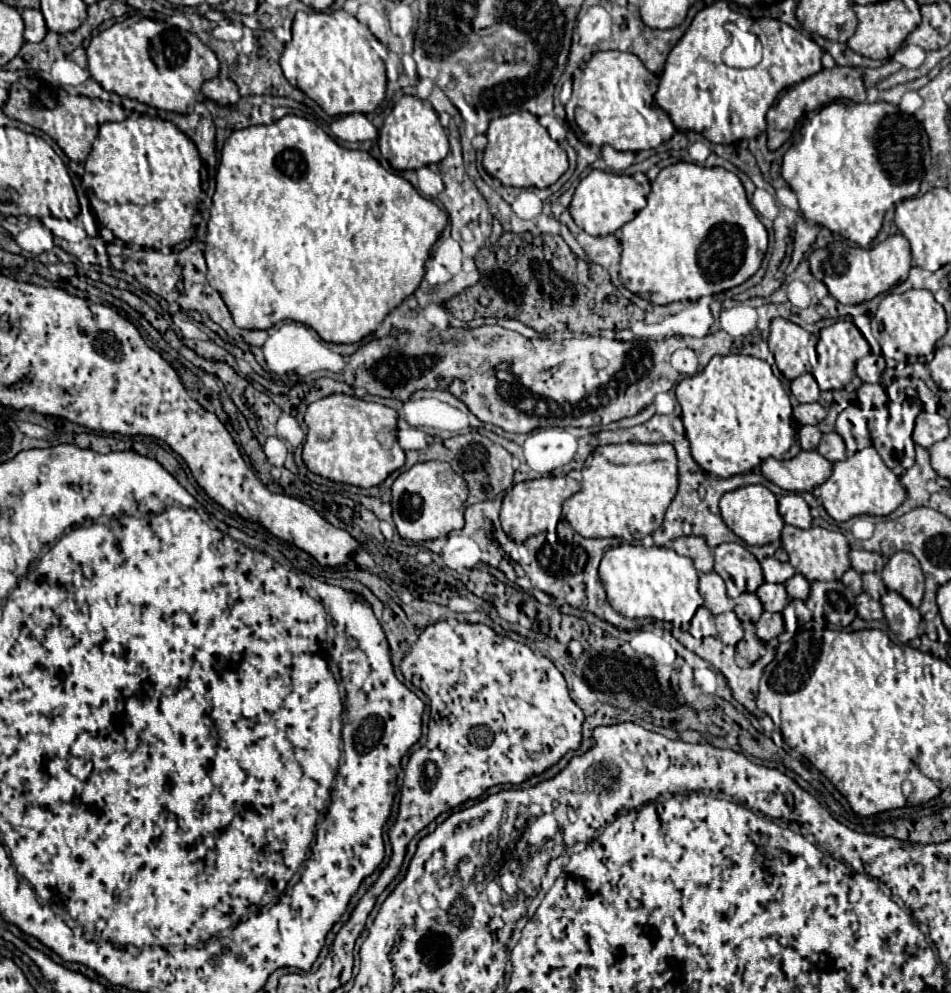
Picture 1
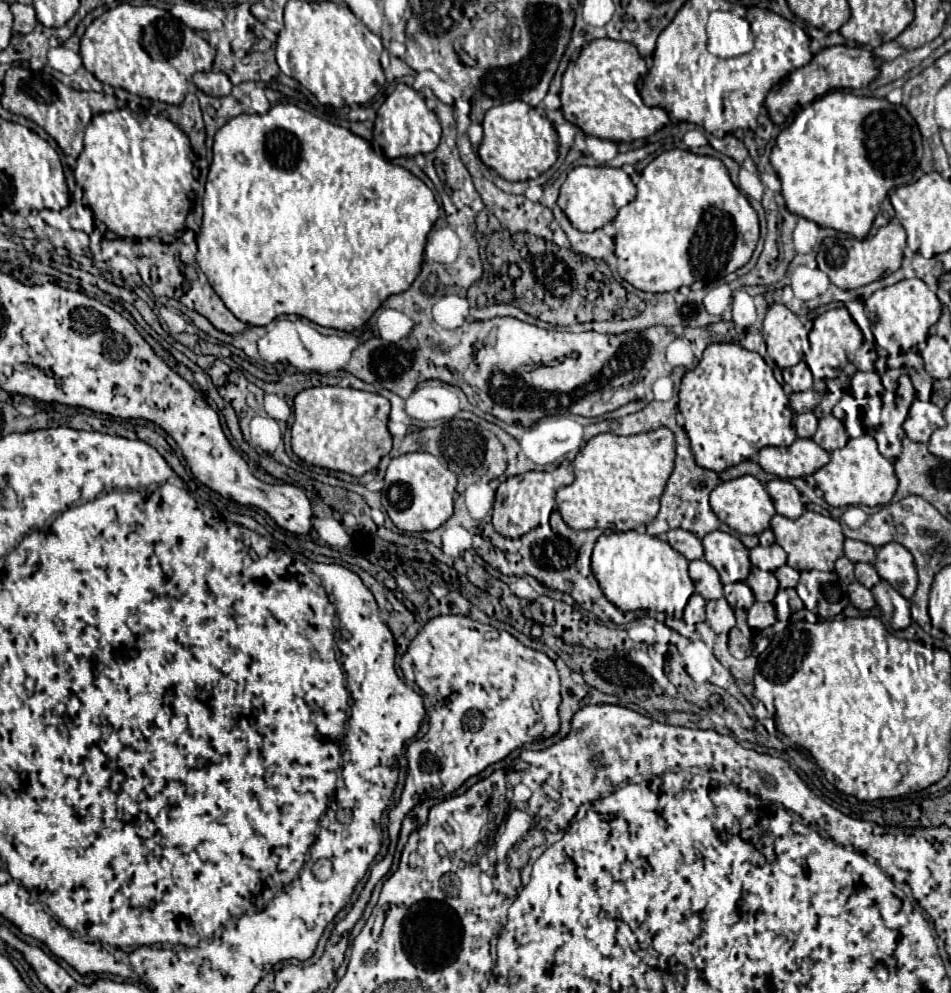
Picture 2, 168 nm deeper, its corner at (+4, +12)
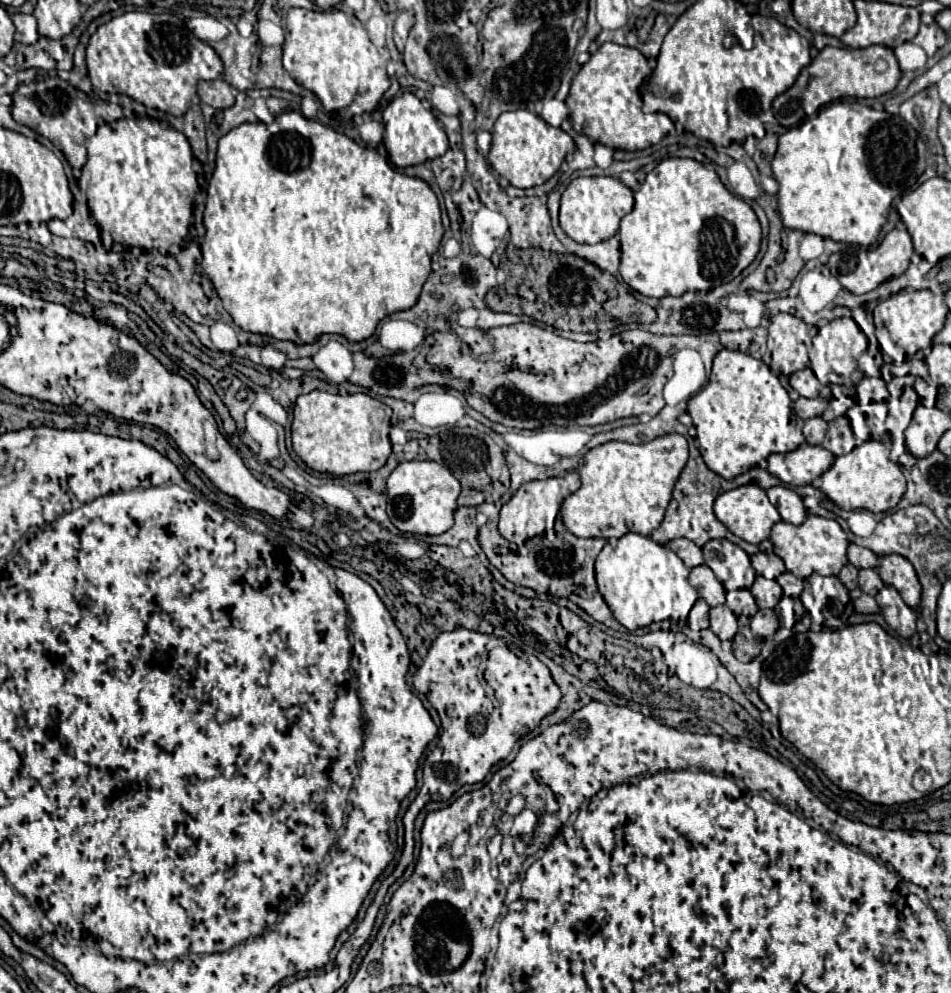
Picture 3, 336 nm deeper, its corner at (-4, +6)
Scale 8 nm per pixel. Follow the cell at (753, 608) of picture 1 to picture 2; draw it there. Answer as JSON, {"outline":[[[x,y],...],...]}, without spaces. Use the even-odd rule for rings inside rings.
{"outline":[[[735,582],[735,584],[727,584],[725,586],[725,598],[729,602],[731,608],[751,608],[755,602],[755,596],[751,592],[751,588],[745,582]]]}

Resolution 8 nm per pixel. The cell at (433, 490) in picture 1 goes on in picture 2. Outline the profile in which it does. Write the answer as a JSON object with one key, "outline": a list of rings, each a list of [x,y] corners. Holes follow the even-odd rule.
{"outline":[[[409,452],[391,460],[385,474],[383,508],[401,532],[435,530],[453,514],[457,476],[429,452]]]}

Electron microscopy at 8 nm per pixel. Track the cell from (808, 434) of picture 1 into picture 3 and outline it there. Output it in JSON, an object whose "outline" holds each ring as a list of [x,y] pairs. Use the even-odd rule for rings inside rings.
{"outline":[[[821,416],[809,418],[805,422],[805,426],[803,426],[803,434],[805,434],[805,438],[807,438],[809,444],[819,444],[823,440],[825,432],[827,432],[827,422]]]}

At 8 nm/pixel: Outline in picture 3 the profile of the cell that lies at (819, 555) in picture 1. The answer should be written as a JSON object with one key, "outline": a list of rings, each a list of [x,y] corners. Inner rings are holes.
{"outline":[[[809,514],[807,520],[799,526],[777,522],[771,530],[769,540],[773,542],[773,552],[785,562],[785,568],[791,574],[797,574],[797,578],[807,578],[813,572],[819,572],[821,576],[837,576],[841,566],[847,564],[847,534],[845,530],[835,522],[821,516]]]}

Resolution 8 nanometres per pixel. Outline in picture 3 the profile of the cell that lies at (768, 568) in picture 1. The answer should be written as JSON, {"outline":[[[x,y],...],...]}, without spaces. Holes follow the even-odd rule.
{"outline":[[[757,552],[757,554],[751,556],[751,564],[753,564],[753,568],[759,576],[765,576],[765,578],[771,578],[771,580],[775,580],[779,574],[785,572],[785,564],[775,554]]]}

